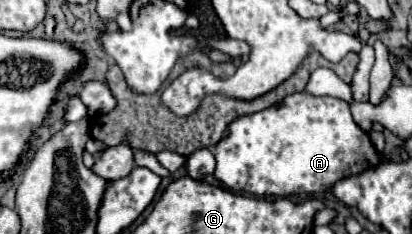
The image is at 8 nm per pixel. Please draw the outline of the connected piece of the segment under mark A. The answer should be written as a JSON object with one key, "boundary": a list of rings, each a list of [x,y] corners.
{"boundary":[[[311,93],[289,95],[281,107],[269,107],[265,111],[237,117],[225,137],[213,147],[217,161],[215,179],[231,191],[251,193],[259,197],[287,197],[299,193],[329,193],[341,179],[359,175],[371,167],[387,163],[389,159],[375,149],[369,135],[353,121],[351,109],[343,99],[337,97],[315,97]]]}

